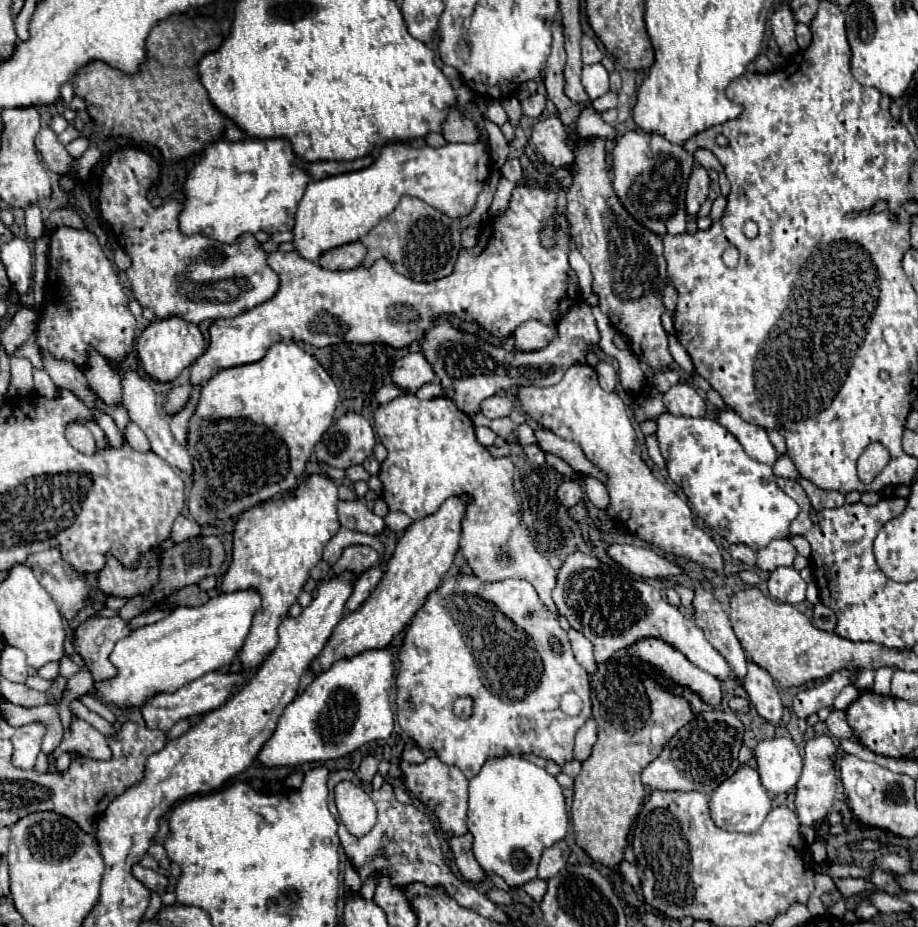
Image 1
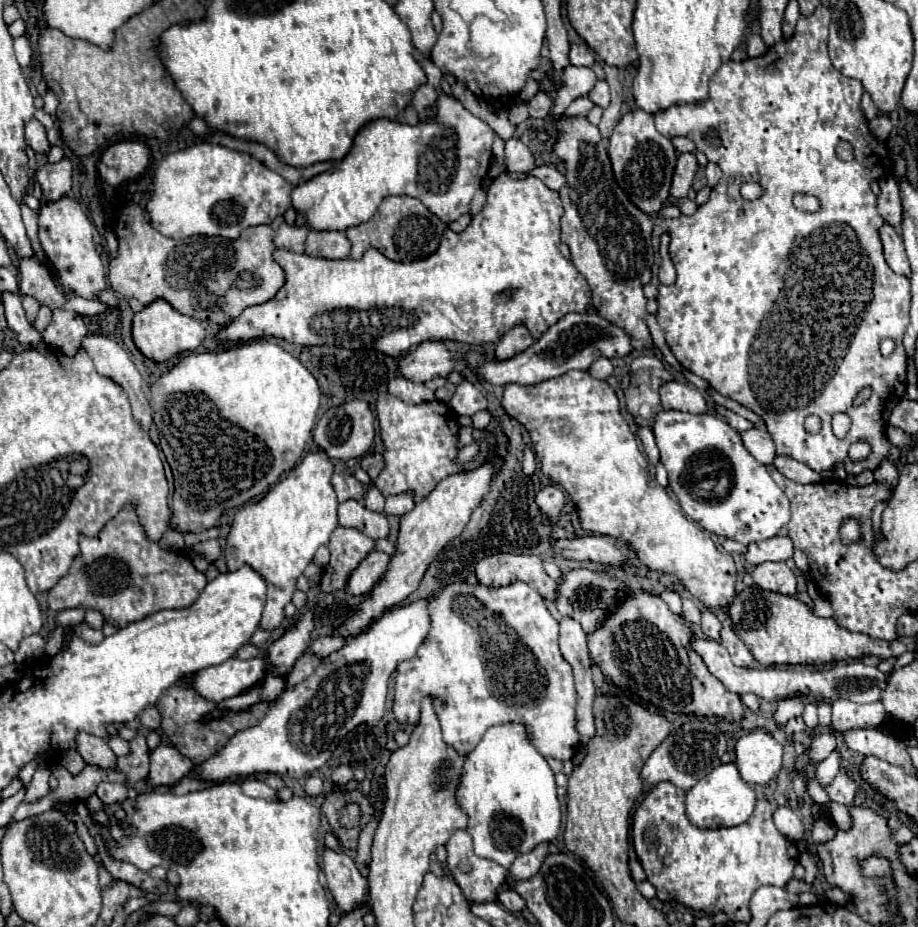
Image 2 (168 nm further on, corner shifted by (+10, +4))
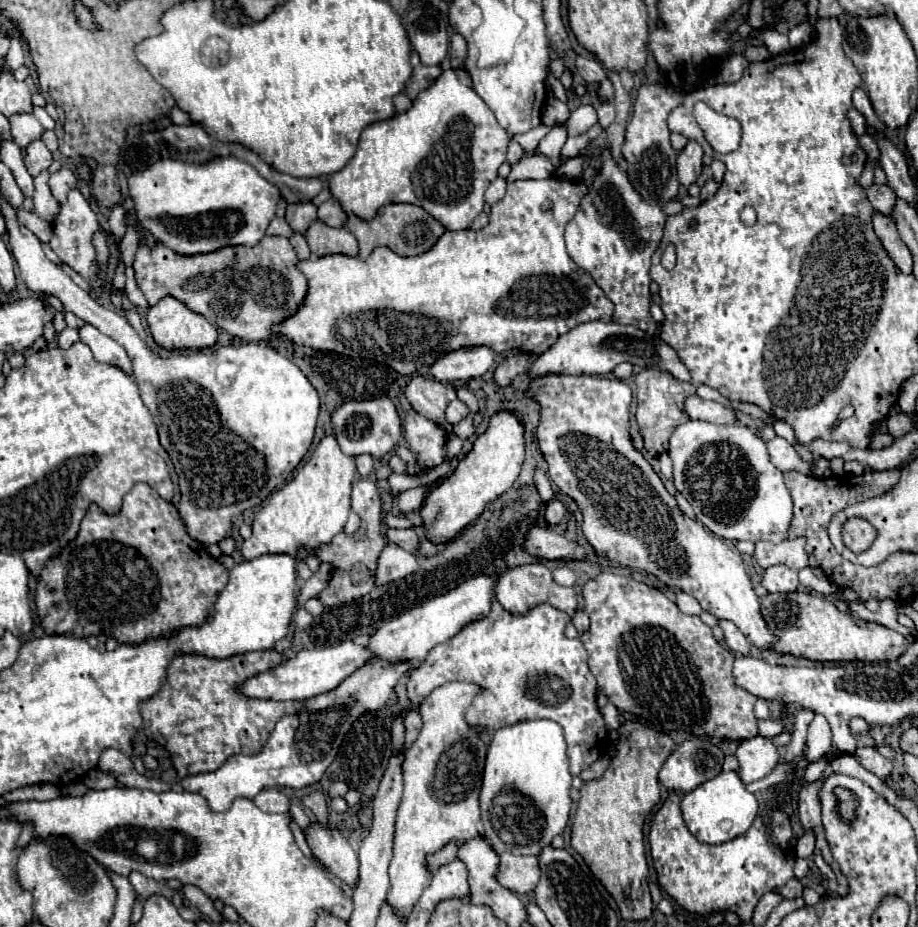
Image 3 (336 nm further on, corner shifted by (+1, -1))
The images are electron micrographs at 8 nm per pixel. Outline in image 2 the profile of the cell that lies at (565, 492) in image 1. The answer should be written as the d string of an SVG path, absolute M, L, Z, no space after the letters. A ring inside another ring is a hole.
M548 485L536 495L536 503L544 515L556 517L560 515L566 501L564 501L564 493L556 485Z

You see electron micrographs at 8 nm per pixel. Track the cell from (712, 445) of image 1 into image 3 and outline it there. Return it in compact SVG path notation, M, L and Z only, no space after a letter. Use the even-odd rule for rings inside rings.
M687 420L675 426L669 444L673 460L673 484L693 506L697 520L701 520L713 534L725 540L767 540L779 544L787 540L787 530L793 520L793 500L783 484L783 474L769 462L765 442L741 424L711 424L701 420ZM735 476L743 478L743 488L733 504L733 516L713 516L707 502L721 500Z

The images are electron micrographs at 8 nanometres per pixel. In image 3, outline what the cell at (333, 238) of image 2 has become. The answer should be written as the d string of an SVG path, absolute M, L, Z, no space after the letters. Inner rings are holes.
M313 222L307 230L307 242L311 254L315 256L329 256L329 254L345 254L357 256L357 240L347 228L329 228L323 222Z

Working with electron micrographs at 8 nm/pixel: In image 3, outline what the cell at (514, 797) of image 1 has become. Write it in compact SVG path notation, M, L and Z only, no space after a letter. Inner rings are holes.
M529 720L513 726L499 728L489 744L485 770L483 770L483 786L479 794L481 802L481 820L485 824L485 842L497 852L511 854L539 854L557 834L563 834L569 810L571 810L571 774L569 760L565 754L565 738L563 730L553 720Z

